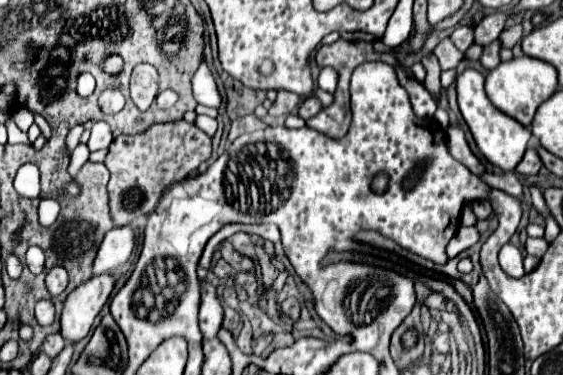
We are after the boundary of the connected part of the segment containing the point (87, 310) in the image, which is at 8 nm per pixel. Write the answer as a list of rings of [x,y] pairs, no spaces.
[[[110,273],[94,275],[68,295],[68,299],[64,301],[60,329],[66,341],[76,343],[88,335],[96,315],[106,305],[116,281],[118,279]]]

